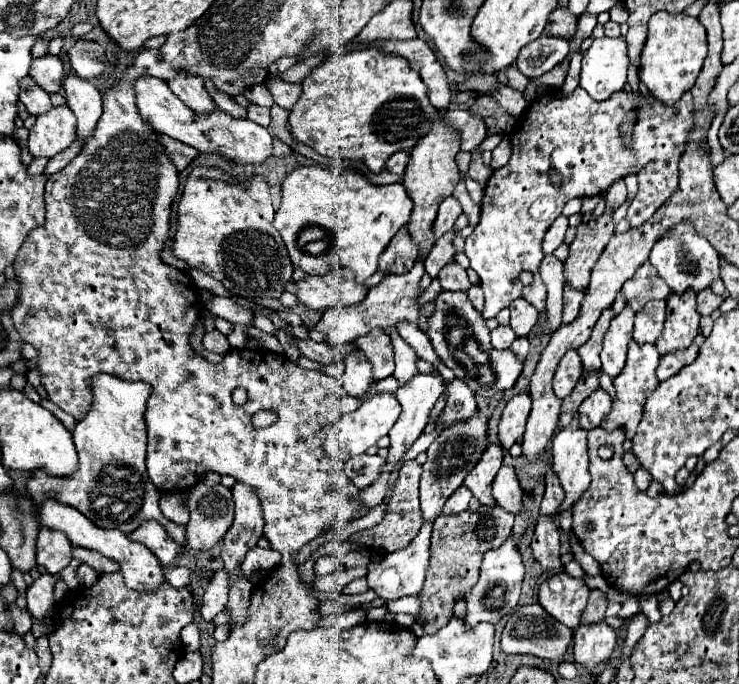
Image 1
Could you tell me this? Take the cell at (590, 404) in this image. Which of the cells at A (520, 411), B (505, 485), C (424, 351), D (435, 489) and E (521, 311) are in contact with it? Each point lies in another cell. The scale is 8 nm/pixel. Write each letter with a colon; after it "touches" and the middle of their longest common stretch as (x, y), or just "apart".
A: apart
B: apart
C: apart
D: apart
E: apart

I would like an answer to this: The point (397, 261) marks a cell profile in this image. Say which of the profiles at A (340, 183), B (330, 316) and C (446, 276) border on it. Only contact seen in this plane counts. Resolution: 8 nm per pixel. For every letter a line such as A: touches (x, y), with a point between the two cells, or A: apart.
A: touches (388, 245)
B: touches (402, 273)
C: apart

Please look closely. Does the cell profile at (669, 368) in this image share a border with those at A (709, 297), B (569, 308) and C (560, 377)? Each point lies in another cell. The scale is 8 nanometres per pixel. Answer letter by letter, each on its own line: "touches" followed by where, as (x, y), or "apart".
A: apart
B: apart
C: apart

